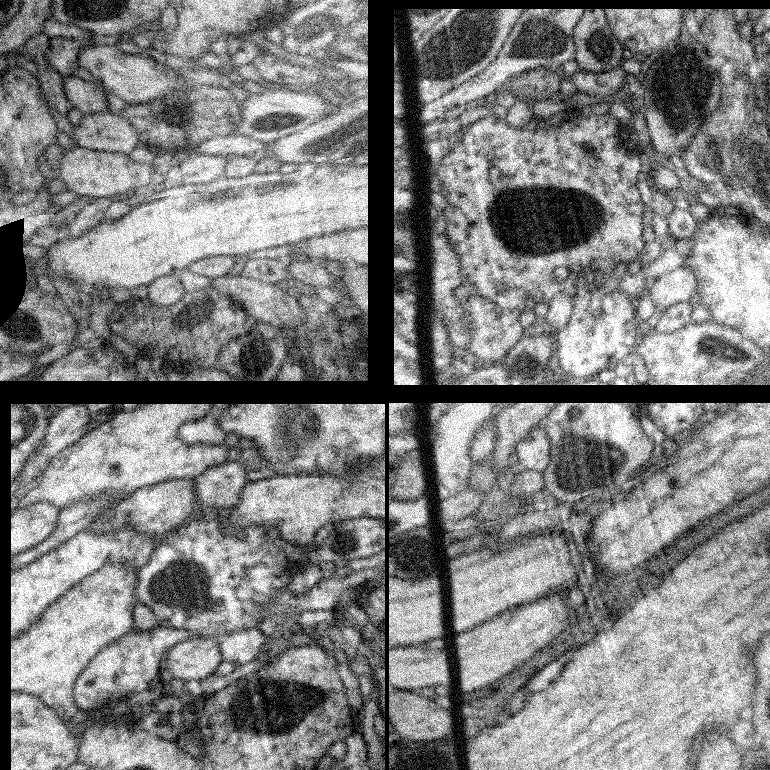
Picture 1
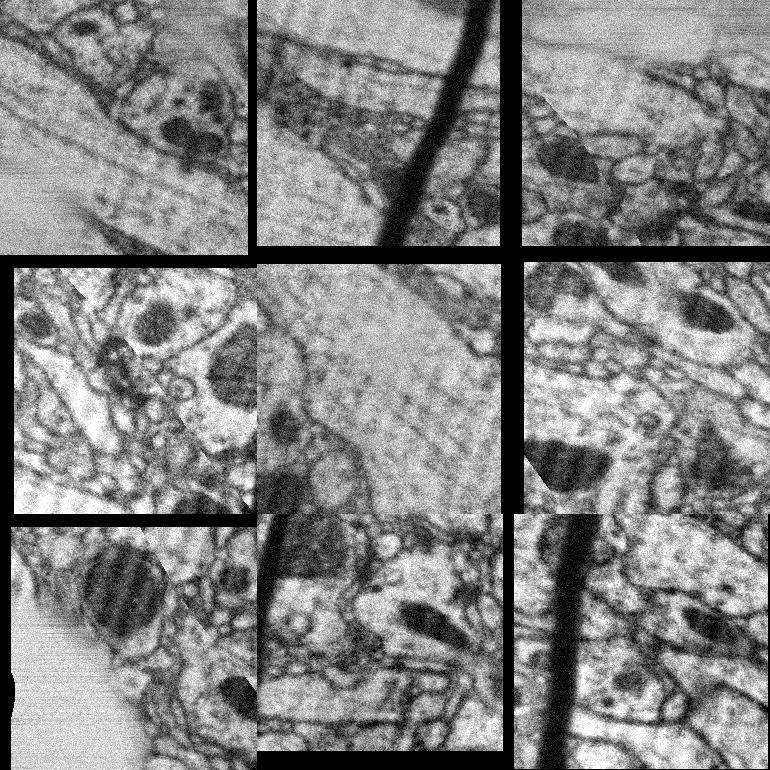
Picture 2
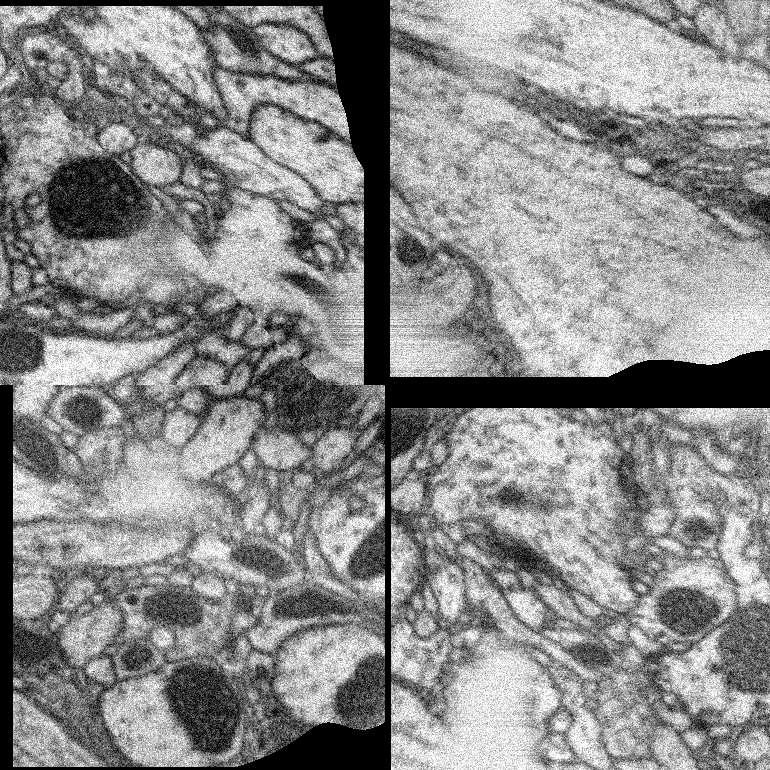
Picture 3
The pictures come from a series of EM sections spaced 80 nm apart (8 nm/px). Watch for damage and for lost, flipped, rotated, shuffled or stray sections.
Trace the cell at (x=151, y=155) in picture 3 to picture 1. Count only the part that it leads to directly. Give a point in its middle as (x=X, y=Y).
(x=195, y=658)

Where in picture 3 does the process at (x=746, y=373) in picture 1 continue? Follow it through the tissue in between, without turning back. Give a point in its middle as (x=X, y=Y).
(x=403, y=655)

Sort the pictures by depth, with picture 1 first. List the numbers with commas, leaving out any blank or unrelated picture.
1, 2, 3

